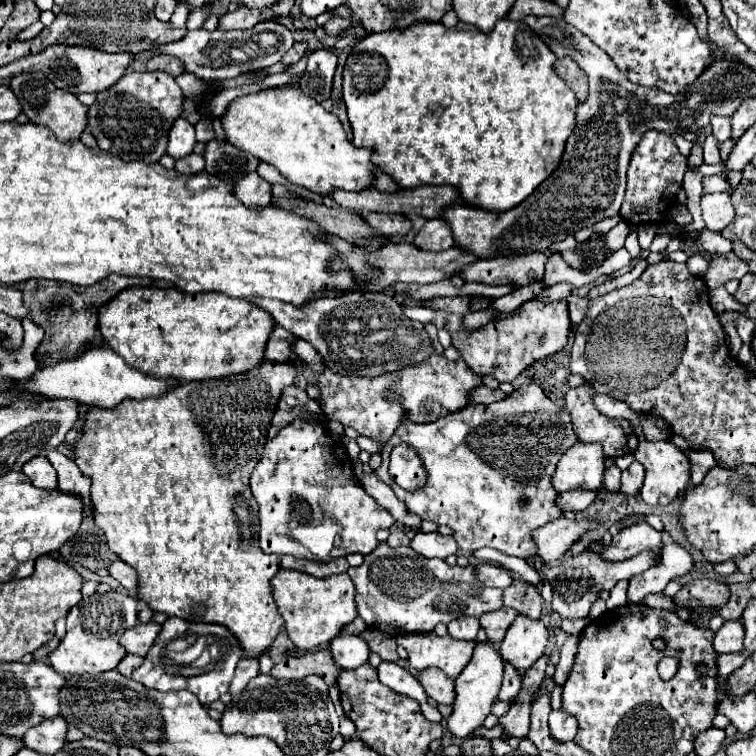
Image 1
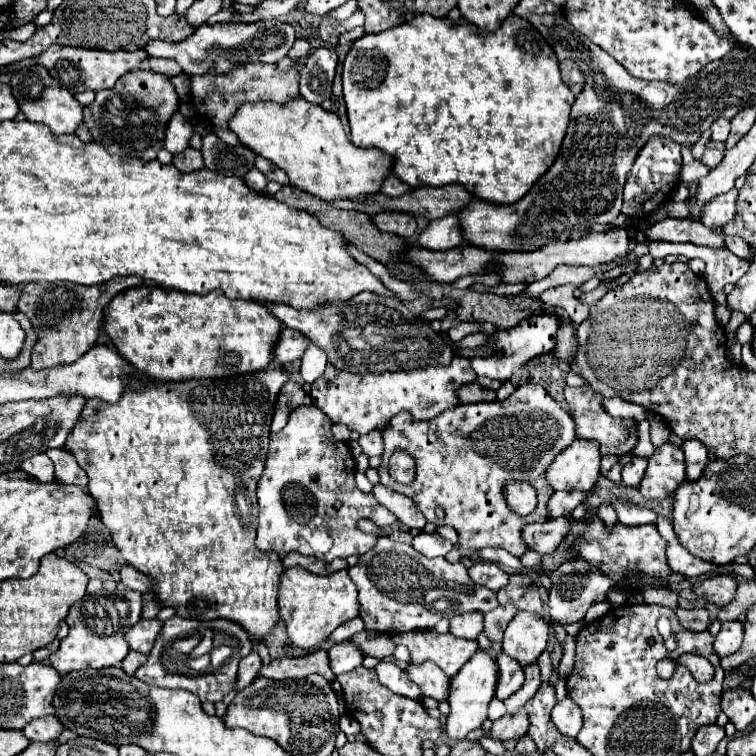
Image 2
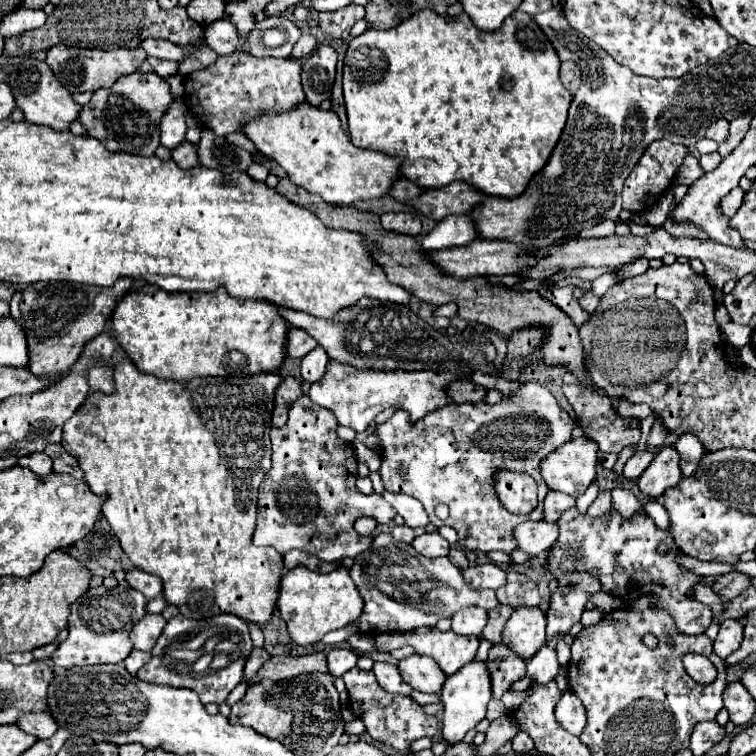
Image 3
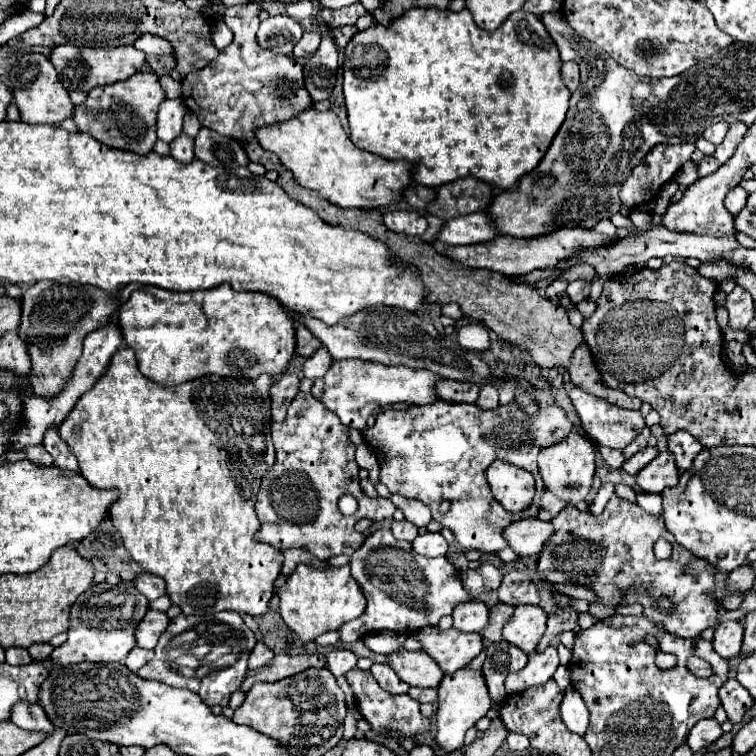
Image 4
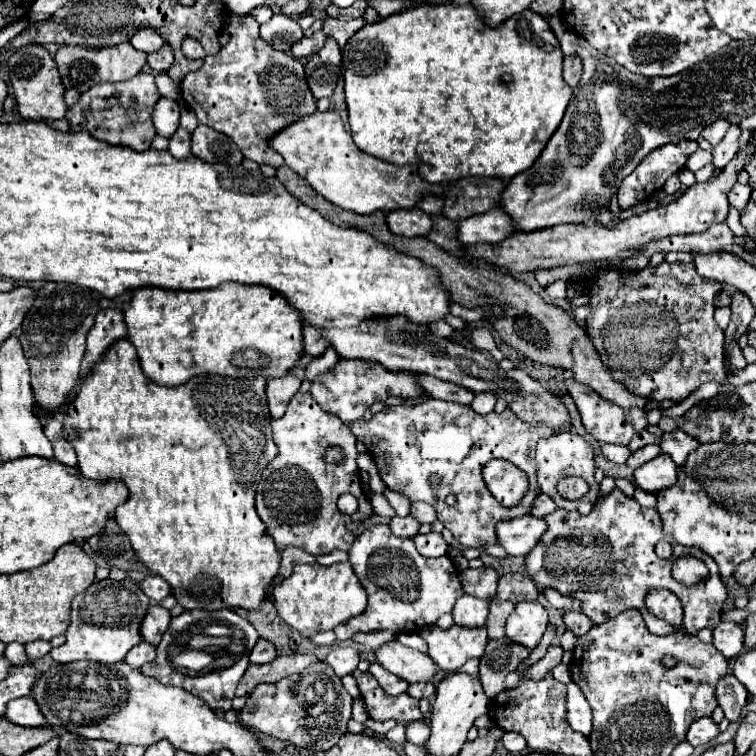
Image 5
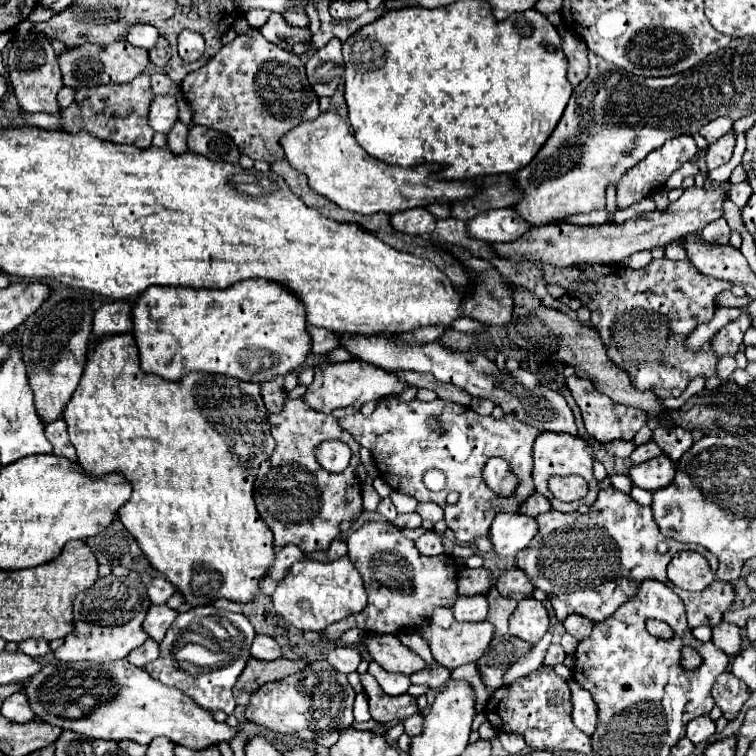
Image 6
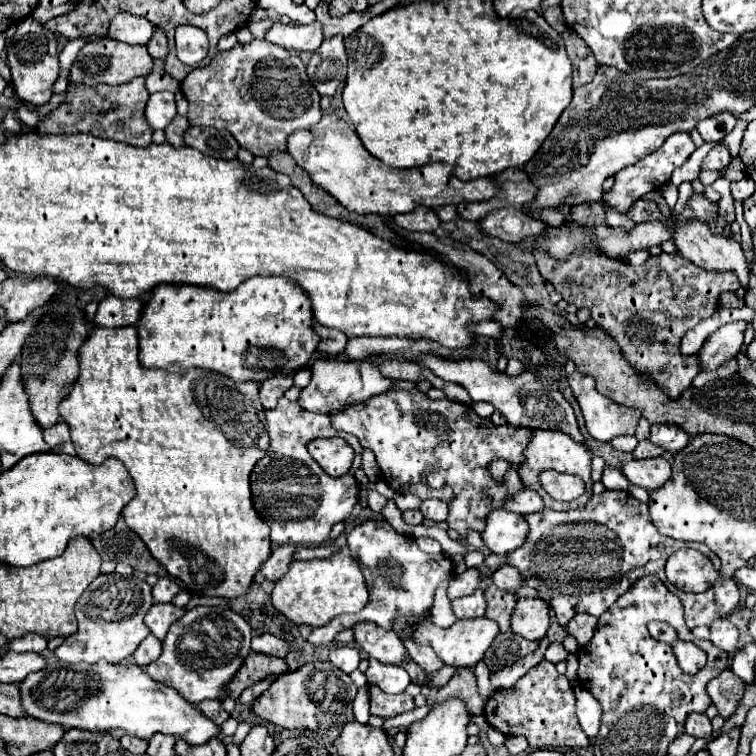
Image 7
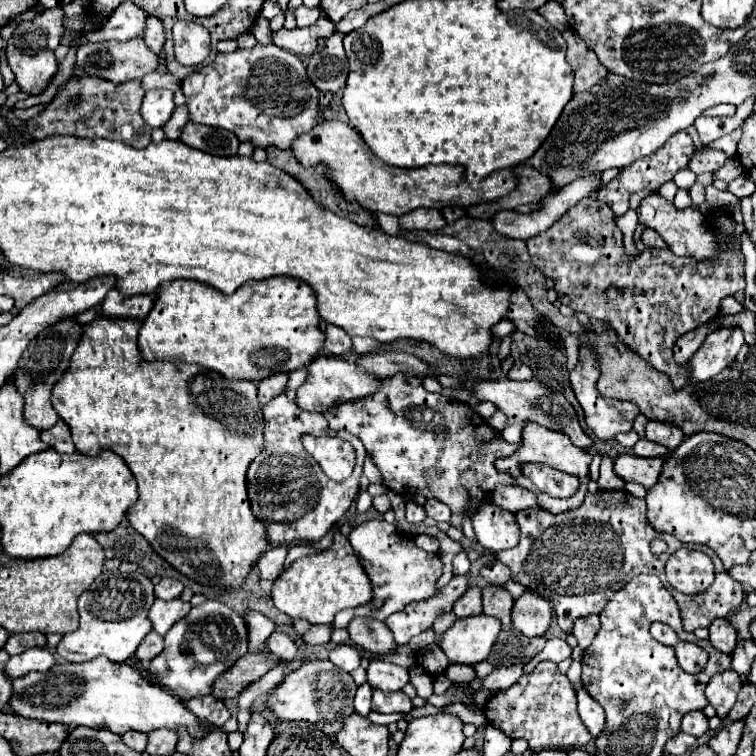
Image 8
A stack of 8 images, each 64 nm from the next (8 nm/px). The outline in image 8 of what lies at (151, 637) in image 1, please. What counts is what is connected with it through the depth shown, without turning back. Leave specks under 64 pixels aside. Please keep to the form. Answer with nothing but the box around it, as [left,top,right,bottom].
[148,600,190,636]

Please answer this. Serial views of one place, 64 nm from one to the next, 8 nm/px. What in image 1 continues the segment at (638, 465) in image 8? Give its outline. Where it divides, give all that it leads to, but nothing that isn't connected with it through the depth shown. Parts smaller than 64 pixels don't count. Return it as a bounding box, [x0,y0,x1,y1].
[634,440,690,506]

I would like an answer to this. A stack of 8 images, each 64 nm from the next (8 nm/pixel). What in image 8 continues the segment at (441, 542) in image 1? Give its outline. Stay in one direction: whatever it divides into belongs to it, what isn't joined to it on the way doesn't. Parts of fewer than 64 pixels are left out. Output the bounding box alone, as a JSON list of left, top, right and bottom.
[416,534,440,552]

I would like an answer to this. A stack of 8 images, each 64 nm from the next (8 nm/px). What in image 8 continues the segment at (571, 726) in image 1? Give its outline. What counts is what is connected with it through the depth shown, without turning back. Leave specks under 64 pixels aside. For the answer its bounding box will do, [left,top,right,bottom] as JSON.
[578,688,604,738]

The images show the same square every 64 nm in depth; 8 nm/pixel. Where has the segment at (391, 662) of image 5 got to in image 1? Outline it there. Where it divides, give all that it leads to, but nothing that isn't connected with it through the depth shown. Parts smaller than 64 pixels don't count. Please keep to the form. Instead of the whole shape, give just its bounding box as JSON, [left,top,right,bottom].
[420,668,456,704]

